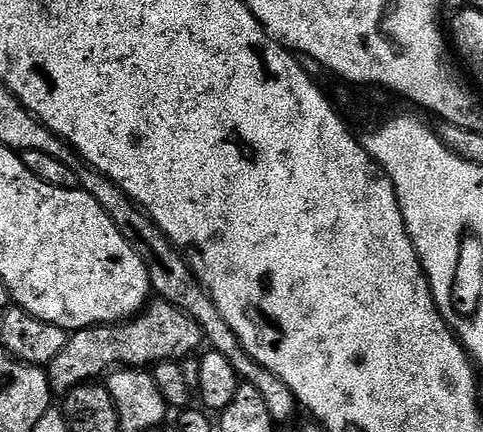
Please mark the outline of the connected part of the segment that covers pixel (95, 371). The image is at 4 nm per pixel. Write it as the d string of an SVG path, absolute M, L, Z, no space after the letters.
M156 298L149 301L139 313L133 314L131 318L125 318L122 322L87 326L84 330L75 331L62 350L48 362L46 367L48 383L57 395L64 396L75 386L91 383L100 378L99 374L107 375L115 368L148 368L157 362L185 359L192 356L192 353L195 355L203 342L204 333L200 331L198 324L194 324L194 320L190 320L190 316L186 316L186 312L182 312L182 308L170 304L165 298Z

